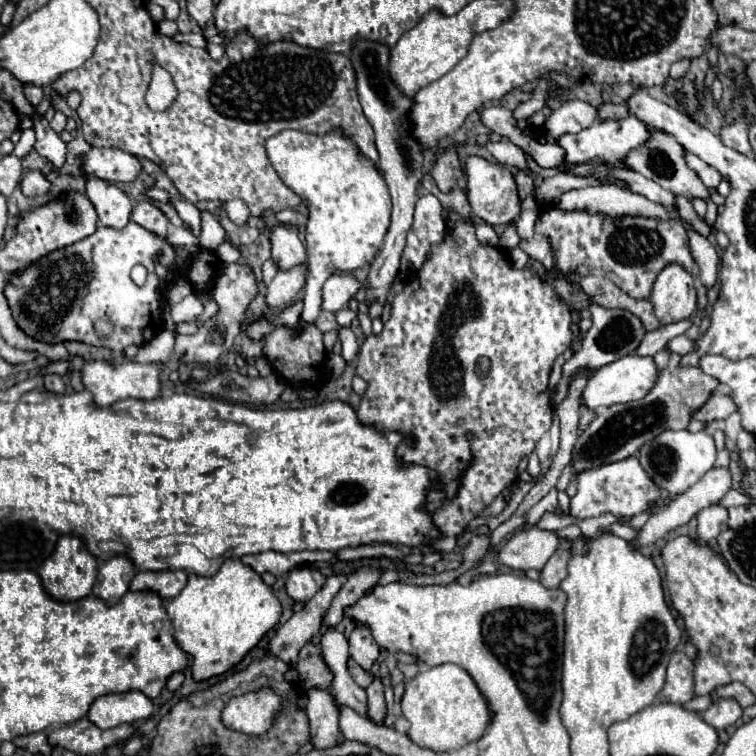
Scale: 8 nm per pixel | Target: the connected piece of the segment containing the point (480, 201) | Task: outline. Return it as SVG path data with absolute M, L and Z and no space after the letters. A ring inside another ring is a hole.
M469 156L465 162L465 172L467 172L467 182L465 182L467 200L475 216L483 218L491 226L507 226L521 216L521 198L517 192L517 182L507 168L487 162L481 156Z

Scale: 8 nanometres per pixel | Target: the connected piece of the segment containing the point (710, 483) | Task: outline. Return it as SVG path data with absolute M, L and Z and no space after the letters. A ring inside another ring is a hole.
M711 468L697 484L687 488L683 494L673 498L667 506L663 506L655 514L651 514L647 524L641 530L637 530L637 536L633 540L629 540L629 544L635 546L635 548L645 548L645 546L655 544L657 540L665 538L667 532L671 532L673 528L687 524L699 510L703 510L703 508L707 508L711 504L717 504L729 492L729 488L731 488L731 472L729 472L729 468Z

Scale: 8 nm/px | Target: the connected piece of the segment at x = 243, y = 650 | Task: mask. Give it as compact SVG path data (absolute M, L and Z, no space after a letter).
M239 558L223 562L211 578L189 574L187 586L167 604L177 644L193 658L195 680L227 672L279 622L281 604L261 576Z

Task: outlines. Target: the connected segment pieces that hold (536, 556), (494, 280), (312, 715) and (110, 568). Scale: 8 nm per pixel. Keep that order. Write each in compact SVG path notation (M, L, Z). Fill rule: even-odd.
M531 528L511 536L499 550L501 564L515 570L541 570L559 546L557 532Z
M443 208L443 220L447 224L447 232L445 238L441 240L441 244L433 244L431 252L429 252L429 260L425 260L425 264L417 270L417 274L405 282L403 290L399 294L393 296L391 300L391 318L385 322L381 334L369 334L365 338L365 342L361 344L359 356L357 356L357 374L367 382L367 390L361 398L361 406L357 410L357 416L363 424L375 424L377 428L383 430L401 430L405 434L413 434L415 436L415 446L409 448L405 442L399 446L397 454L405 464L421 464L427 468L433 468L439 478L443 482L461 478L459 482L459 492L453 498L445 498L443 490L435 490L441 492L441 504L445 504L445 508L429 508L427 510L433 512L433 522L439 528L441 536L459 536L463 532L463 528L479 514L483 512L493 498L503 492L517 476L517 466L519 462L529 456L533 452L535 442L549 430L551 426L551 414L553 408L549 404L549 394L547 394L547 384L549 384L549 374L553 370L553 362L557 356L561 356L569 344L571 344L571 310L569 306L557 296L557 292L553 290L551 282L543 280L537 270L533 268L521 268L517 270L509 258L507 252L495 248L495 246L485 246L475 238L475 226L467 224L463 220L451 220L449 218L451 208ZM477 358L489 358L491 360L491 370L485 378L479 378L475 374L475 364Z
M307 690L306 713L310 738L315 748L331 748L339 744L339 704L329 690Z
M125 554L105 560L99 566L99 576L93 586L93 594L103 598L107 604L115 604L129 590L129 582L133 580L135 572L137 572L135 564Z

